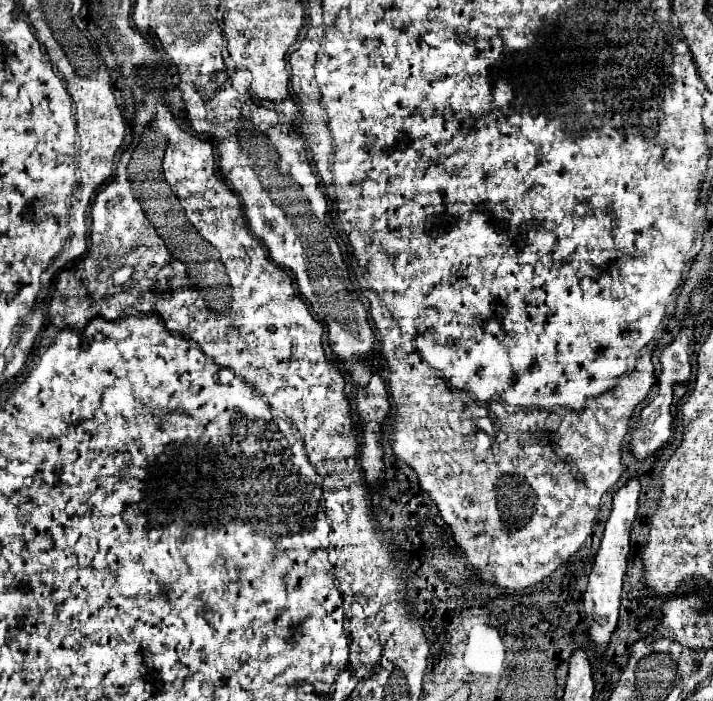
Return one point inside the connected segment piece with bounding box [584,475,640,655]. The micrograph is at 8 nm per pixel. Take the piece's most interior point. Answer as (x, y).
(602, 598)

